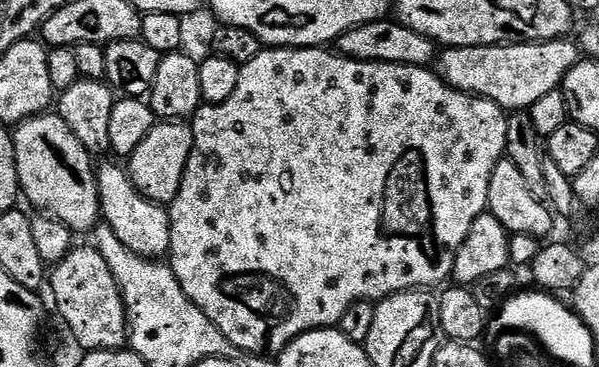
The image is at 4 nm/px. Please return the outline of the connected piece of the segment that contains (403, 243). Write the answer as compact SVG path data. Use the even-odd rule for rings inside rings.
M325 47L262 49L255 61L241 67L239 85L235 85L235 93L231 93L227 101L202 105L192 117L191 157L187 157L183 185L179 185L179 193L167 207L171 225L168 266L172 267L183 293L187 293L191 302L217 326L227 341L231 341L231 345L243 350L261 347L261 343L265 343L265 323L261 323L261 319L253 319L245 307L225 303L225 295L217 295L217 279L221 279L225 271L233 271L233 279L241 279L240 271L269 271L269 275L285 279L293 318L285 323L285 327L281 327L281 331L277 331L277 335L288 343L304 331L329 329L340 324L345 307L360 299L380 301L400 291L440 288L453 274L455 257L463 241L467 241L471 225L475 225L480 215L486 214L491 173L495 173L495 165L499 165L499 161L507 155L508 124L509 115L505 108L495 105L495 101L490 99L455 90L441 80L436 70L428 67L368 63L348 59L336 50Z

